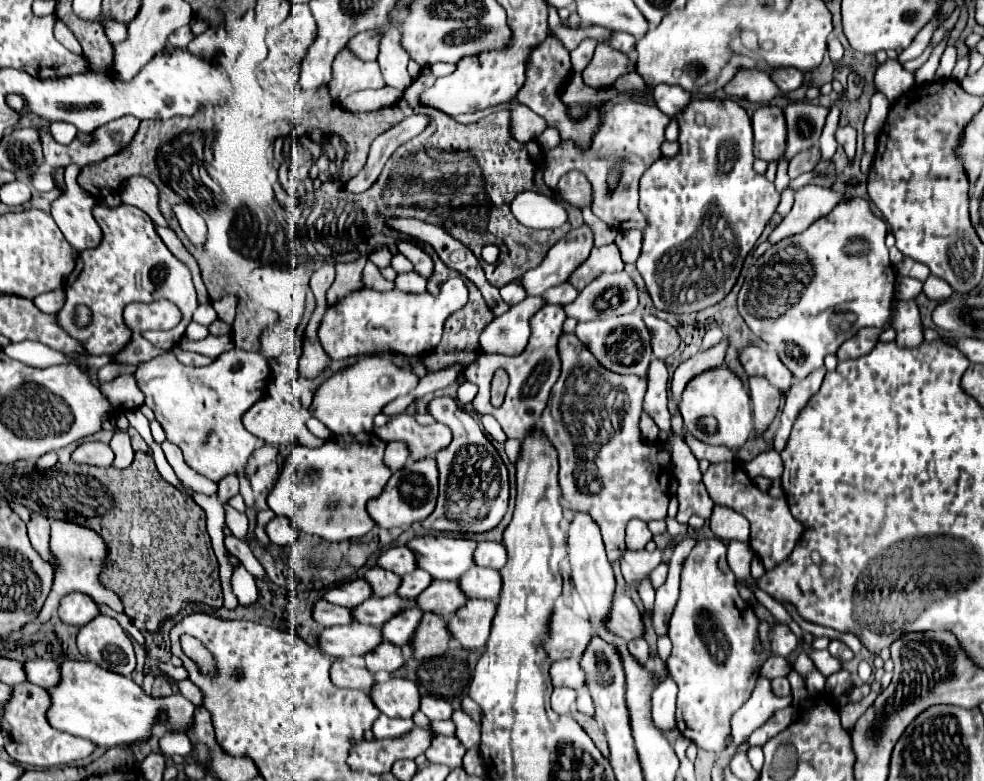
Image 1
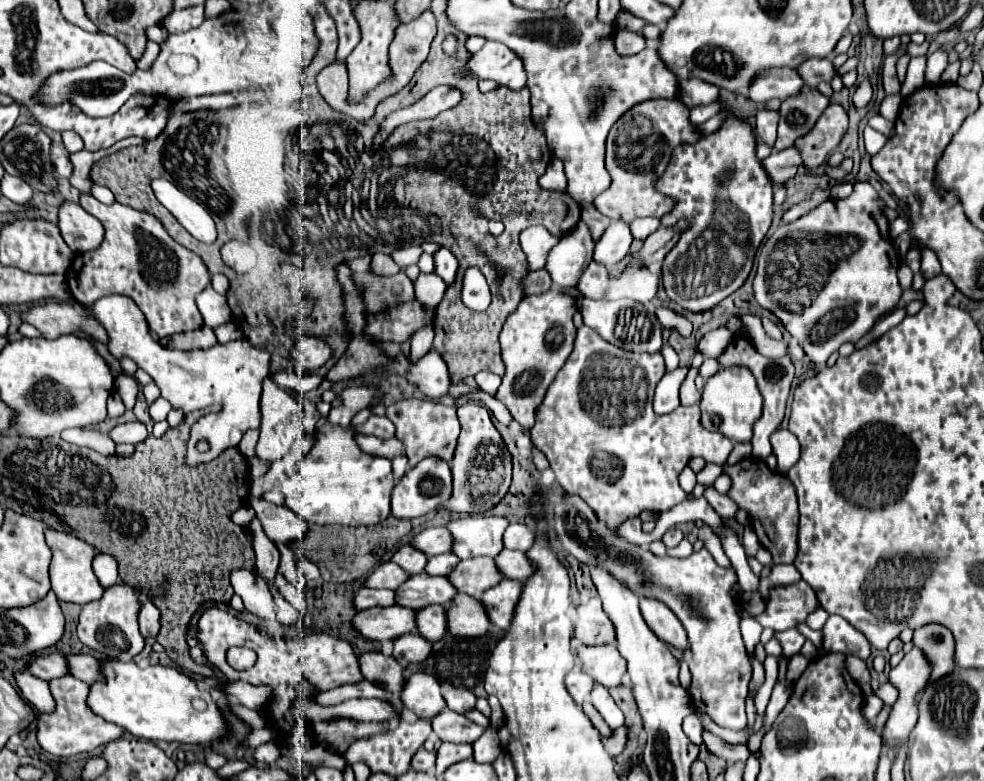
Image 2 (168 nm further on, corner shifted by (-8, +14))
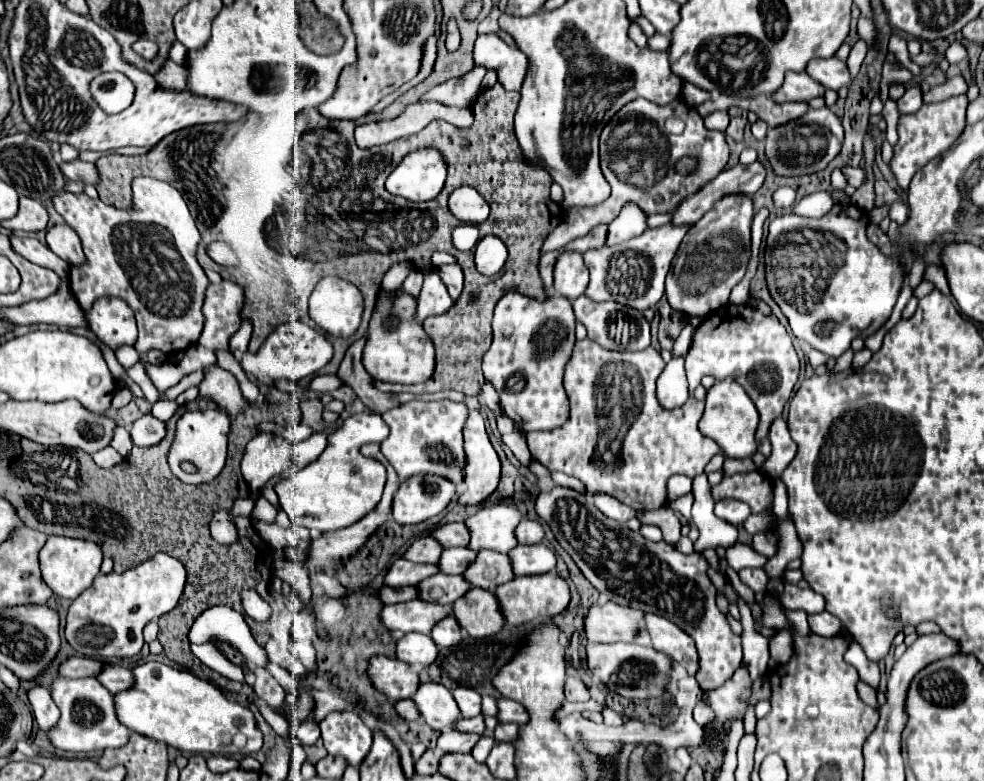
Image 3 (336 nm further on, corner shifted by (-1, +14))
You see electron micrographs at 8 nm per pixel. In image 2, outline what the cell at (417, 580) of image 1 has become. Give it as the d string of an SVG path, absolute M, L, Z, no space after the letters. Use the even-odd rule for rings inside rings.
M449 552L449 554L441 554L441 556L433 556L433 558L429 558L427 560L427 566L425 566L425 572L427 574L441 574L441 576L445 576L445 574L449 574L453 568L457 566L457 556L453 558L453 554Z

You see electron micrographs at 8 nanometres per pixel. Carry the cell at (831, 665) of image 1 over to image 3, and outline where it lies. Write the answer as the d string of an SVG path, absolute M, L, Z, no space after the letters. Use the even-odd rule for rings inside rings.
M864 682L858 684L858 690L860 690L860 698L862 698L868 706L872 706L872 708L878 712L878 710L880 710L880 704L878 704L878 700L876 700L876 690L870 688L870 686L864 684Z

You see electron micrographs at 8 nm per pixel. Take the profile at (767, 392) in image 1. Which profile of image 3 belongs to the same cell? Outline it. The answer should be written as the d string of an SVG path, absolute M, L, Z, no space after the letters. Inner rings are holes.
M726 304L700 322L694 330L690 350L686 354L686 376L690 392L700 384L702 376L714 376L716 380L734 378L752 398L760 412L760 424L756 440L768 436L770 424L782 414L784 404L790 400L798 382L800 360L792 346L792 338L780 320L770 314L762 314L748 304Z

